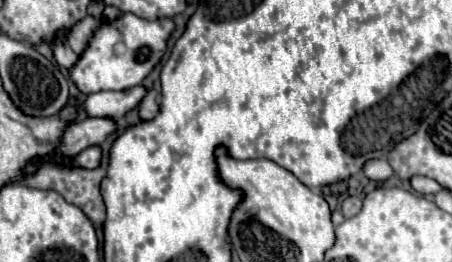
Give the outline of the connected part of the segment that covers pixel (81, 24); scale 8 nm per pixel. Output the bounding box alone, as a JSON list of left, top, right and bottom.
[68,17,100,53]

